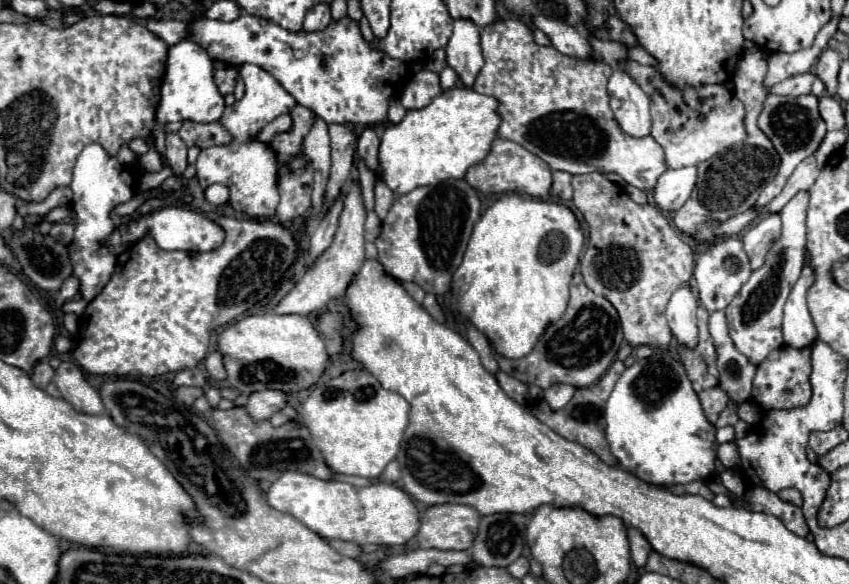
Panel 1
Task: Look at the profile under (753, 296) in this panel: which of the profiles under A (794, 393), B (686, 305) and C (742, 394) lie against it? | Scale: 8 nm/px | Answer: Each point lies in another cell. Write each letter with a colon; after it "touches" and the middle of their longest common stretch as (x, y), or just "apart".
A: touches (769, 353)
B: apart
C: touches (733, 342)

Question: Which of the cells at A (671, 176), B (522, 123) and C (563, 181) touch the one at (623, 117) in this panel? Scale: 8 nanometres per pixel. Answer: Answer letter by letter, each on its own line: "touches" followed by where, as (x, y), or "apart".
A: apart
B: touches (620, 126)
C: apart

